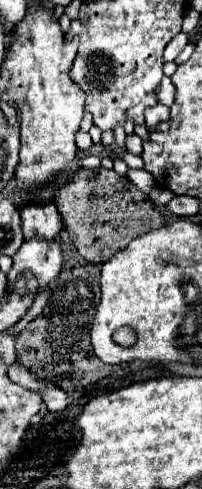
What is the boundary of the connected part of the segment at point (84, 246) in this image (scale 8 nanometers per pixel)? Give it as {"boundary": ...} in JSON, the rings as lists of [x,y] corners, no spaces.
{"boundary":[[[81,168],[67,186],[57,190],[55,204],[71,242],[89,262],[105,262],[109,254],[123,250],[137,236],[167,224],[165,216],[147,194],[137,190],[129,178],[105,168],[97,168],[95,172]]]}

